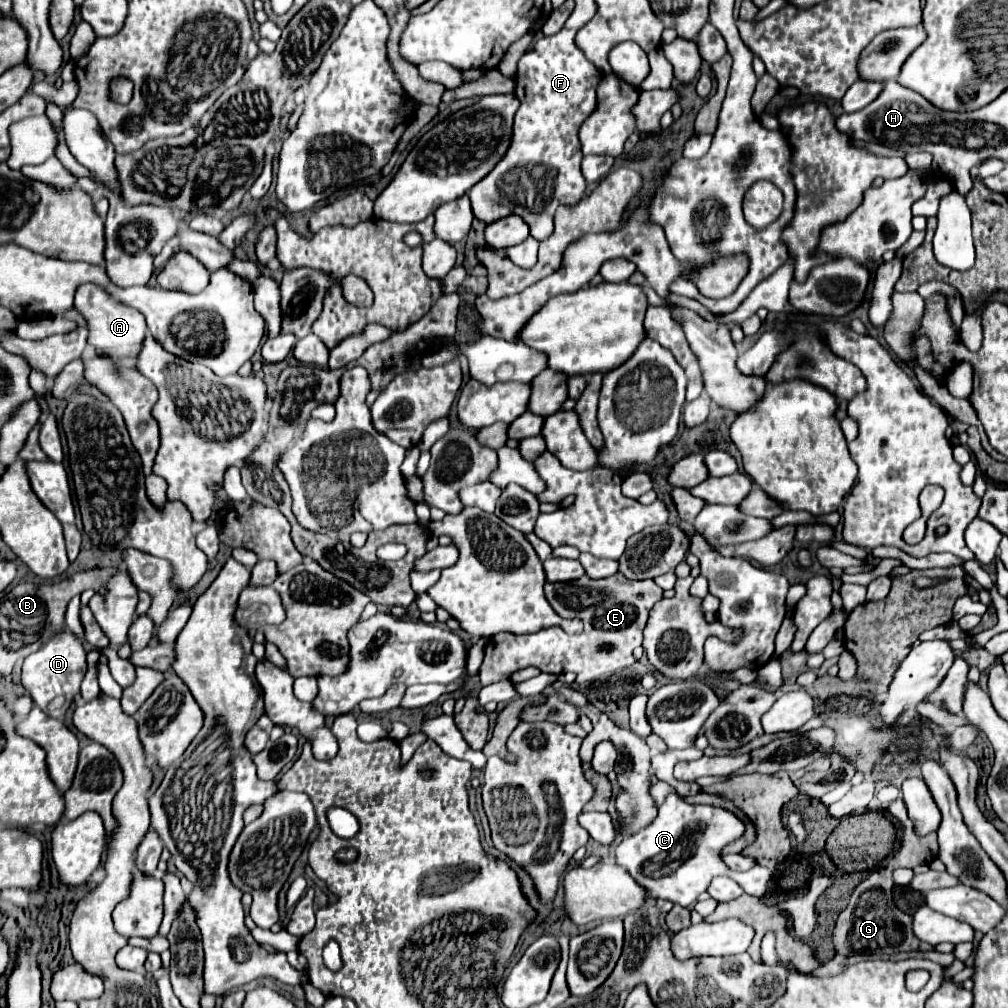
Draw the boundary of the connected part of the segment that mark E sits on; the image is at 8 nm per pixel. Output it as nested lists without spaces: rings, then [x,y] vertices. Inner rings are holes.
[[[621,573],[597,581],[583,575],[581,579],[567,583],[545,583],[545,597],[561,617],[583,619],[585,631],[581,635],[567,635],[561,627],[551,627],[531,635],[493,635],[485,645],[485,659],[479,671],[481,685],[509,679],[513,671],[529,665],[553,675],[571,671],[575,673],[575,683],[599,679],[599,675],[613,675],[615,671],[633,665],[633,649],[641,645],[649,611],[659,599],[663,599],[663,589],[651,579],[629,581]],[[601,643],[613,643],[615,649],[611,653],[599,653],[597,645]]]

